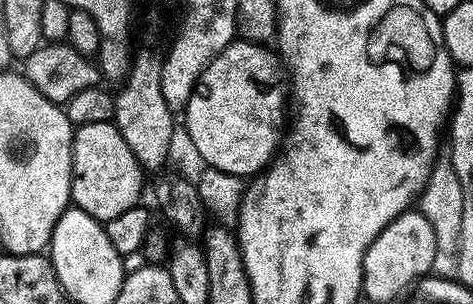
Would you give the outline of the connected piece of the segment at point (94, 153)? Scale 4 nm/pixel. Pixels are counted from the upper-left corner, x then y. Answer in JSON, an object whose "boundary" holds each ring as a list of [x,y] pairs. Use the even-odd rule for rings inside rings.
{"boundary":[[[114,121],[75,127],[72,136],[72,197],[71,205],[108,223],[121,212],[141,205],[145,173],[130,147],[122,138]]]}

